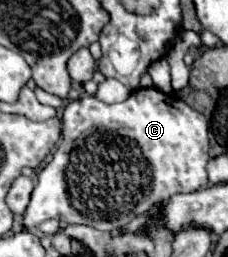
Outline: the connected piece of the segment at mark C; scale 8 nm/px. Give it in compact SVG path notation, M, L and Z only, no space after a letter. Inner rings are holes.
M139 88L131 92L131 96L125 102L119 104L105 104L95 96L83 96L67 104L61 122L63 140L57 146L53 160L39 172L37 184L31 192L31 202L23 214L23 226L27 230L39 226L49 218L57 218L65 224L87 224L97 230L109 232L127 226L133 218L145 214L157 202L167 200L173 194L195 192L207 184L205 164L209 160L209 140L207 140L209 122L201 112L189 108L183 100L161 92L159 88ZM115 172L117 172L117 210L115 210Z

